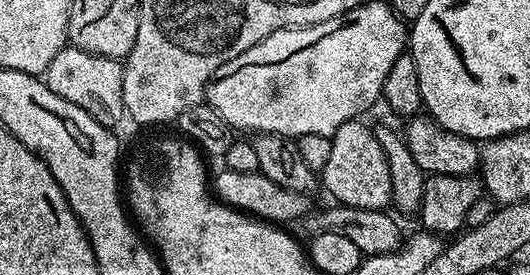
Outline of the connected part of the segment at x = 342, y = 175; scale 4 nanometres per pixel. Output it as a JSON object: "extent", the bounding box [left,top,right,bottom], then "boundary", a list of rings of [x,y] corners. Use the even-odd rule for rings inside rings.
{"extent":[319,121,393,211],"boundary":[[[354,121],[339,125],[331,137],[331,154],[327,165],[319,173],[319,183],[334,195],[338,204],[355,209],[384,211],[393,202],[391,174],[383,148],[376,141],[374,128],[364,127],[364,122]]]}

